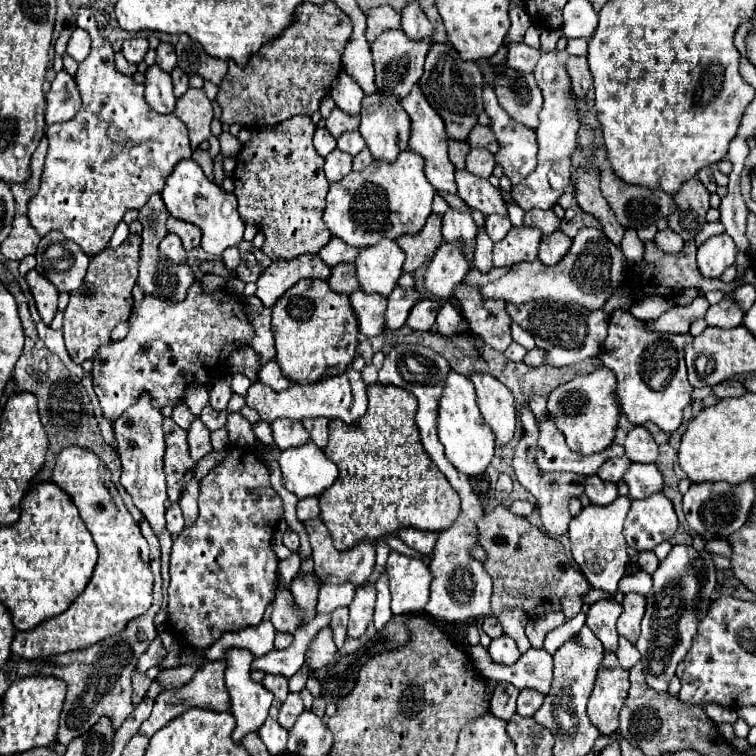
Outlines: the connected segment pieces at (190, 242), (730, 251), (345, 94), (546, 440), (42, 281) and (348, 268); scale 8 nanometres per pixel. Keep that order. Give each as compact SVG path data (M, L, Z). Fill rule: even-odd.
M169 218L167 220L167 230L173 232L173 234L177 234L183 240L185 250L193 250L201 242L201 230L195 224L191 224L191 222L183 222L183 220Z
M717 234L707 238L697 250L697 266L703 276L719 278L725 268L733 266L737 248L727 234Z
M343 72L335 80L335 84L331 86L331 98L335 100L337 108L351 114L351 116L357 116L361 112L363 96L365 96L363 90Z
M547 416L539 424L537 446L539 446L537 466L545 472L567 470L567 472L577 472L577 474L597 474L597 468L601 468L605 460L615 458L615 456L625 456L623 446L617 446L617 444L611 444L601 454L593 454L593 456L579 456L571 452L565 444L563 434L555 428L551 416Z
M29 270L25 280L31 288L31 294L35 298L35 304L37 304L37 310L39 310L43 322L49 326L55 312L57 312L57 294L59 294L59 290L51 284L51 280L47 280L37 270Z
M353 264L333 266L327 284L339 294L351 294L353 290L359 290L359 282L355 278L355 266Z

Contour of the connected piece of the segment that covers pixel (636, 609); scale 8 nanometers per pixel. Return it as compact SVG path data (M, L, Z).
M625 594L623 612L617 620L619 636L627 638L631 644L637 644L641 632L641 620L645 616L645 598L641 594Z

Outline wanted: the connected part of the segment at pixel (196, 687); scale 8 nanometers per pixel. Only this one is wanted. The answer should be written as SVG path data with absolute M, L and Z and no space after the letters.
M215 660L215 662L207 662L203 668L197 670L197 674L193 676L191 682L187 682L183 688L179 690L163 690L157 700L155 700L155 706L153 706L153 712L151 716L141 724L139 728L139 734L145 734L145 736L153 736L159 728L163 728L167 722L171 722L173 718L181 716L185 710L189 708L211 708L211 710L217 710L217 712L231 712L231 698L229 698L229 692L227 692L227 684L223 680L223 672L225 672L225 666L227 662L225 660Z

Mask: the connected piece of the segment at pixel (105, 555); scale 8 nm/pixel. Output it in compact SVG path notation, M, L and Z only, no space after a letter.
M69 446L57 456L53 482L59 484L79 508L79 514L97 544L99 562L83 594L79 594L79 598L63 614L41 622L33 630L15 632L11 650L25 660L81 650L107 636L119 634L129 620L147 612L153 602L149 544L139 532L139 526L135 524L127 506L123 504L121 494L111 482L111 470L107 470L103 460L85 448Z

